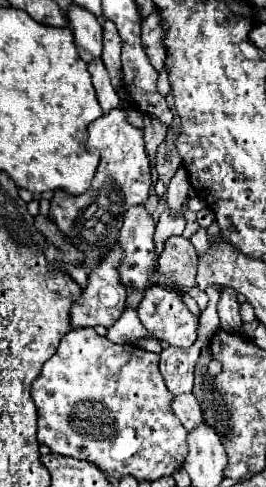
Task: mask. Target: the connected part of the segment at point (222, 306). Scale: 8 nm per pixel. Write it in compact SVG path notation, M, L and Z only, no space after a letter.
M224 289L224 293L220 295L220 301L218 301L218 315L220 315L220 329L224 329L228 333L240 331L242 319L240 319L240 305L236 299L236 291Z

